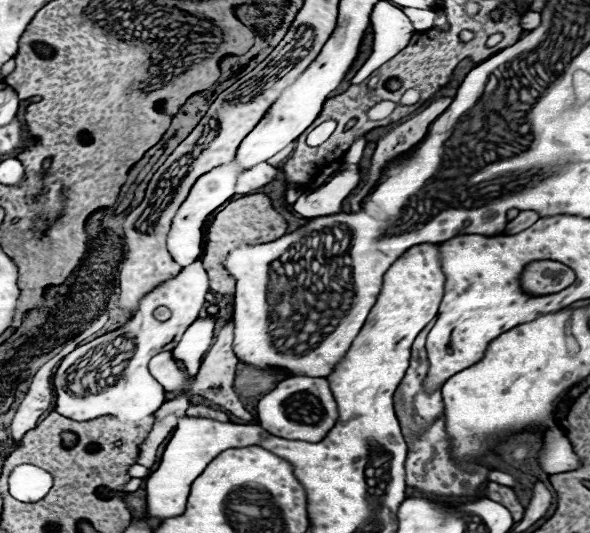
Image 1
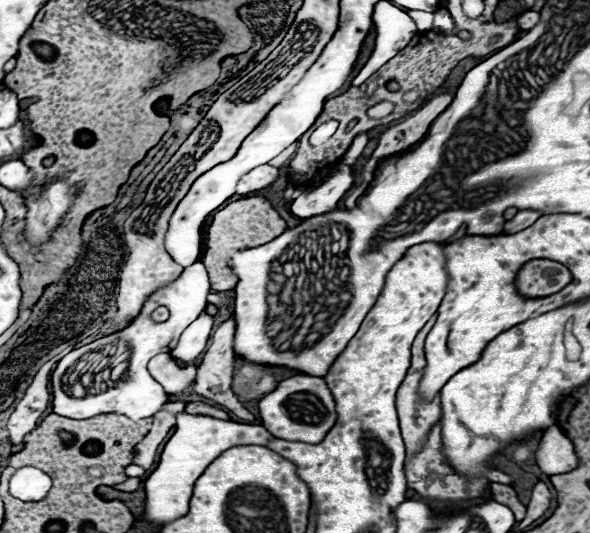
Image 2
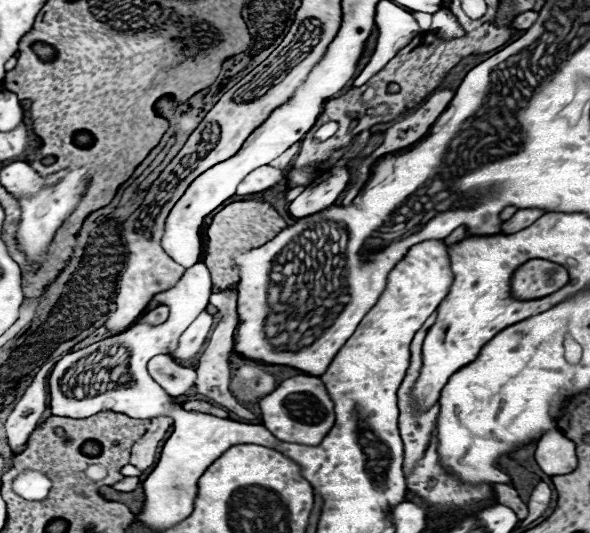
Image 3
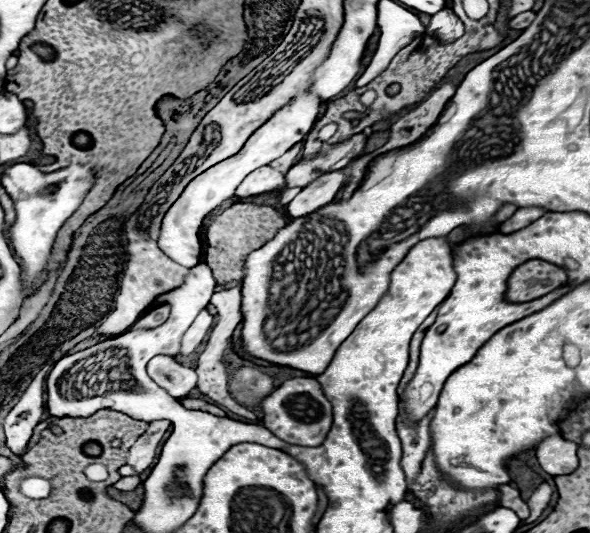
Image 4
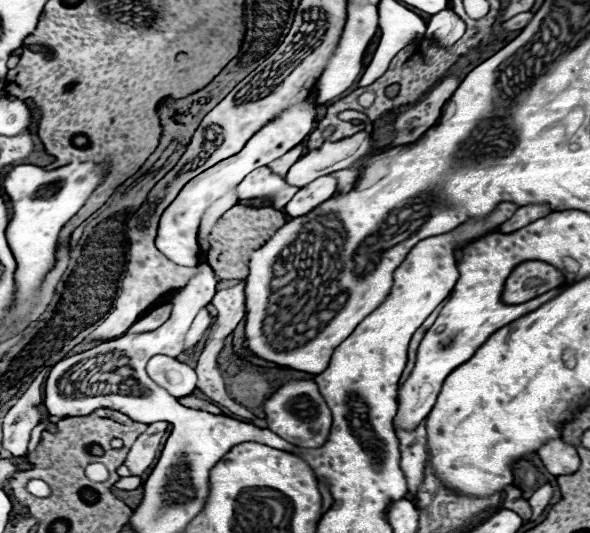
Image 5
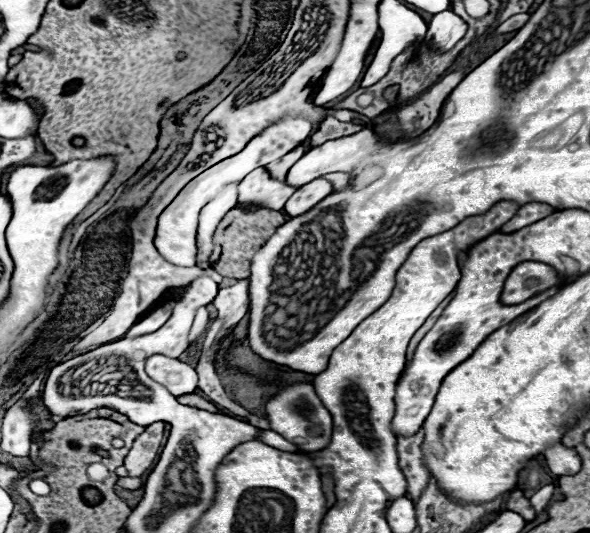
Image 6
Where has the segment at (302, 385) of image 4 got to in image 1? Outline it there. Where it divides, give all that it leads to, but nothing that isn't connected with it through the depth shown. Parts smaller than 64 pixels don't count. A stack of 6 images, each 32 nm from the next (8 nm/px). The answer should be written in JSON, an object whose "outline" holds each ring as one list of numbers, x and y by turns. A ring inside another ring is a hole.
{"outline":[[294,376,278,382,274,390,258,400,258,420,260,426,280,438,286,440,304,440,304,442,320,442,338,420,338,406,332,396,326,378,308,378]]}

